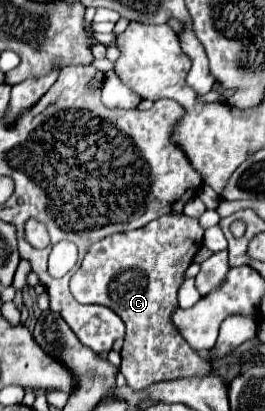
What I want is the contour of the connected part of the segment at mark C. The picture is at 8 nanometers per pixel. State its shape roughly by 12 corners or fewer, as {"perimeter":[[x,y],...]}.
{"perimeter":[[173,211],[89,249],[79,303],[127,327],[135,391],[213,369],[179,335],[203,227]]}

